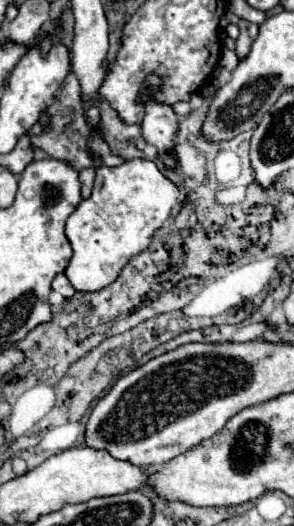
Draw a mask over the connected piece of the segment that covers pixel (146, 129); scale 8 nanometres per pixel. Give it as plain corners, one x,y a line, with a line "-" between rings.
144,93
140,99
146,101
146,115
142,121
142,135
150,145
158,147
160,159
168,165
174,167
174,135
178,131
176,123
176,113
168,105
158,105
148,99
148,93

